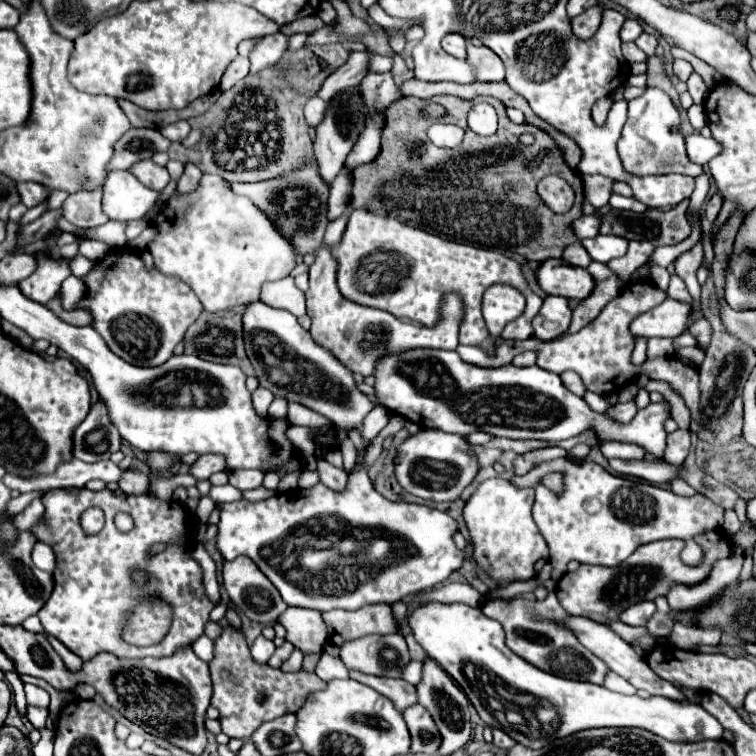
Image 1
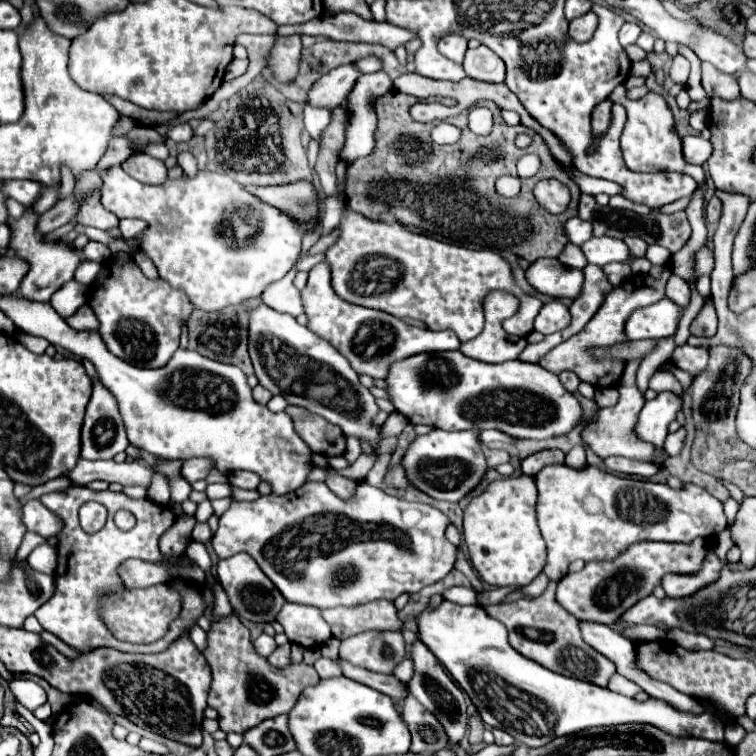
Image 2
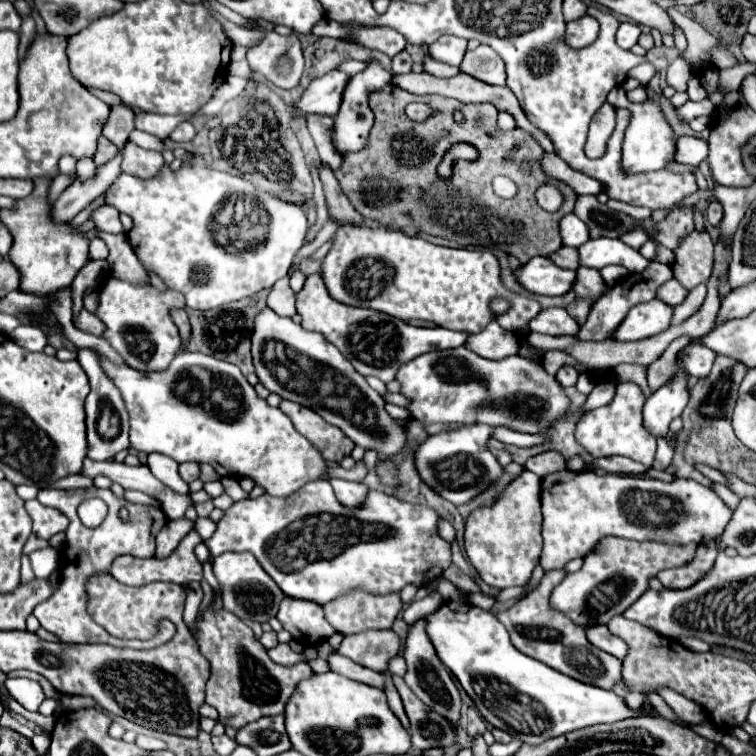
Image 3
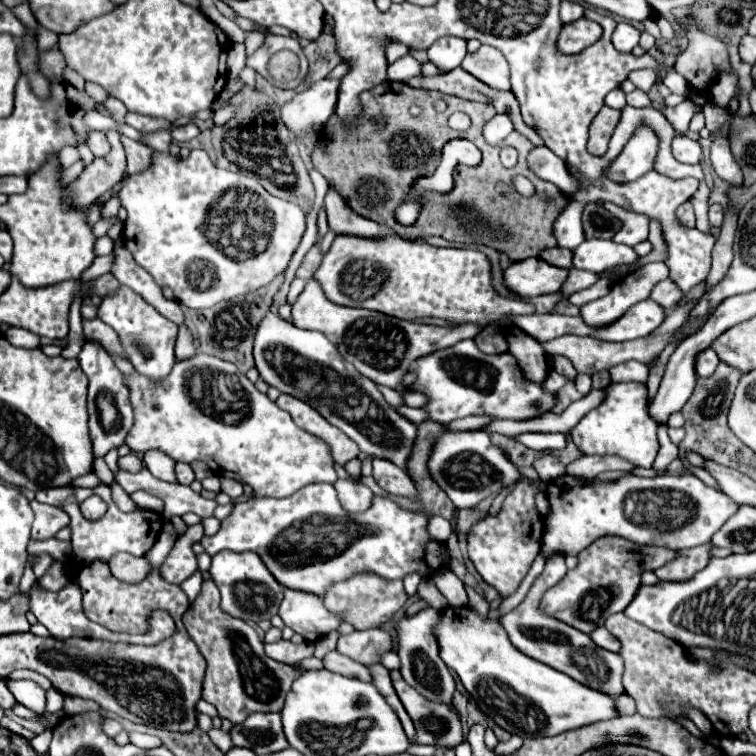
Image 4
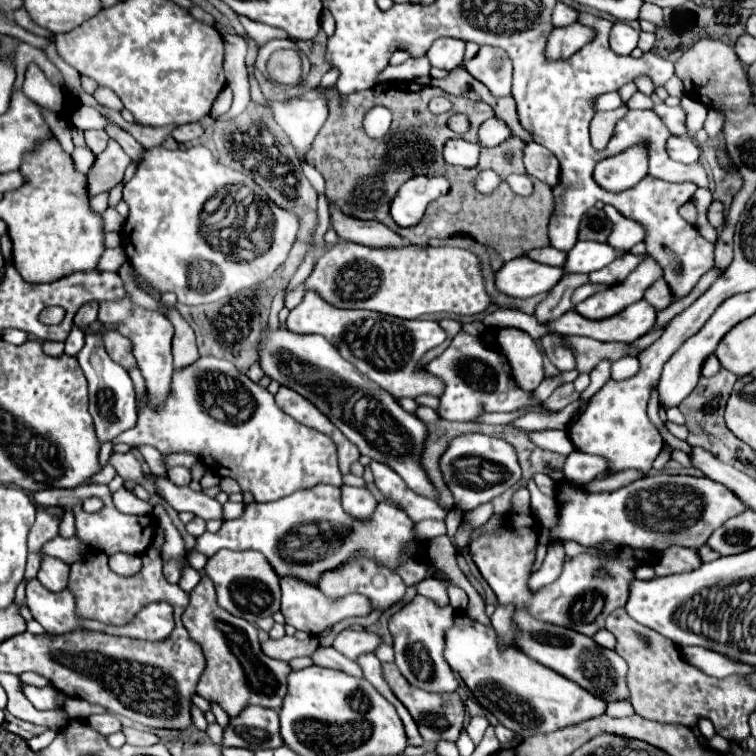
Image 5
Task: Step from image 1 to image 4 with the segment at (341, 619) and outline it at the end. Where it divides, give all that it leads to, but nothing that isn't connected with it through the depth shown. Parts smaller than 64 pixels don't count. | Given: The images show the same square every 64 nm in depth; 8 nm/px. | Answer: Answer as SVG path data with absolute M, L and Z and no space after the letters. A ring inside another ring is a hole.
M360 572L354 574L352 578L344 580L344 582L336 582L332 586L328 586L326 594L324 594L324 604L328 606L328 610L332 612L344 612L344 620L350 622L356 630L366 630L366 628L376 628L384 622L388 622L392 618L392 614L402 608L402 604L408 600L404 586L400 580L386 580L382 576L374 576L372 572Z

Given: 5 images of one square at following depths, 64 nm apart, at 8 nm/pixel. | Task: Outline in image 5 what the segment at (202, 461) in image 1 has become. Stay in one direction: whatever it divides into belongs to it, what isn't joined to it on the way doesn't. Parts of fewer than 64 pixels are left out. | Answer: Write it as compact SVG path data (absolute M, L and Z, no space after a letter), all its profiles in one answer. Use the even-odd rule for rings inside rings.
M178 466L178 468L170 468L168 470L168 480L172 482L172 484L176 484L176 486L188 486L190 484L190 470L188 468L182 468L182 466Z

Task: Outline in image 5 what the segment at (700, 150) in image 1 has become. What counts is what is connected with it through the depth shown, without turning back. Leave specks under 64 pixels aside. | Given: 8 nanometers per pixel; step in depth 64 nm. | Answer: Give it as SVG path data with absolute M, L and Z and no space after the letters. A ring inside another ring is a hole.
M670 136L666 142L666 150L672 160L682 164L692 164L692 162L698 162L700 158L698 144L688 136Z

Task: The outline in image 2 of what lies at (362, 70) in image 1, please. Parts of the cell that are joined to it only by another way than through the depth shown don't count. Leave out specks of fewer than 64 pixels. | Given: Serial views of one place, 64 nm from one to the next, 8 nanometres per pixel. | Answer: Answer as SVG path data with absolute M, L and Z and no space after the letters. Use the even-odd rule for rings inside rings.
M344 64L330 70L328 74L324 74L314 82L314 86L308 92L306 104L314 108L334 110L344 102L344 98L348 96L348 90L352 90L358 76L360 72L354 68L354 64Z

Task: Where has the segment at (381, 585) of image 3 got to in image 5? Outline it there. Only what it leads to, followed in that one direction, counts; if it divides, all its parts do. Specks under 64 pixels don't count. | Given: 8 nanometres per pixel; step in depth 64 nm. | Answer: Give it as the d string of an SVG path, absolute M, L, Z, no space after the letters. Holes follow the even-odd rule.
M320 484L308 490L298 490L276 502L248 504L244 514L236 520L226 520L220 532L204 532L198 536L196 550L206 556L216 554L220 548L258 550L266 556L278 576L296 574L298 578L316 584L316 578L320 578L324 570L340 566L340 562L346 562L360 550L392 570L396 570L400 562L402 546L408 546L408 554L416 558L420 546L412 534L412 526L414 522L390 502L380 502L368 522L356 522L356 518L344 514L336 486Z

